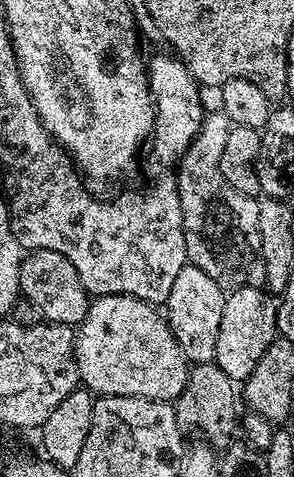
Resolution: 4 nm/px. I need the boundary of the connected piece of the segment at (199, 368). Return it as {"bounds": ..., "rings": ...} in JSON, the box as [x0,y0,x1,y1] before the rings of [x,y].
{"bounds":[173,363,240,450],"rings":[[[211,363],[209,365],[194,365],[186,374],[186,386],[178,400],[173,402],[174,414],[178,416],[178,423],[183,430],[190,431],[195,429],[199,433],[201,440],[205,444],[213,447],[215,450],[225,450],[226,446],[231,444],[230,437],[240,425],[240,412],[238,413],[238,401],[240,405],[240,397],[234,394],[234,381],[231,374],[221,369],[218,364]]]}

